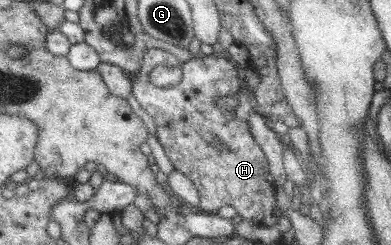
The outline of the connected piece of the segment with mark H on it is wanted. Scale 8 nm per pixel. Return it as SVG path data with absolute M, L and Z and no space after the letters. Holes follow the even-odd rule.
M150 48L144 50L140 67L138 68L138 71L135 73L135 78L132 81L131 93L134 96L134 99L140 105L140 107L146 112L147 120L149 122L152 122L152 124L154 125L156 129L154 136L162 146L164 154L171 162L173 170L181 172L181 174L187 176L187 178L189 178L189 181L193 184L193 187L197 190L197 193L199 194L198 206L201 209L201 211L203 211L203 213L217 215L217 211L219 210L219 208L228 205L229 207L233 207L233 209L235 209L235 212L237 212L237 218L240 219L241 217L243 221L246 221L251 225L263 225L265 227L271 227L277 223L277 220L279 220L280 212L277 210L277 206L275 206L275 185L270 176L270 173L268 172L268 162L266 161L264 152L260 149L260 146L254 141L252 134L249 132L248 124L245 121L237 118L234 110L232 111L226 109L225 107L222 107L219 103L216 103L214 101L216 100L216 98L226 98L226 96L234 96L234 94L236 94L242 87L244 87L241 76L242 72L238 69L236 63L233 62L225 54L193 56L188 61L181 63L178 61L178 58L173 53L167 52L166 49L161 50L156 48ZM161 63L166 64L167 66L179 65L180 69L182 70L182 78L180 79L179 84L169 88L159 88L157 86L153 86L149 82L148 72L151 70L151 68Z

